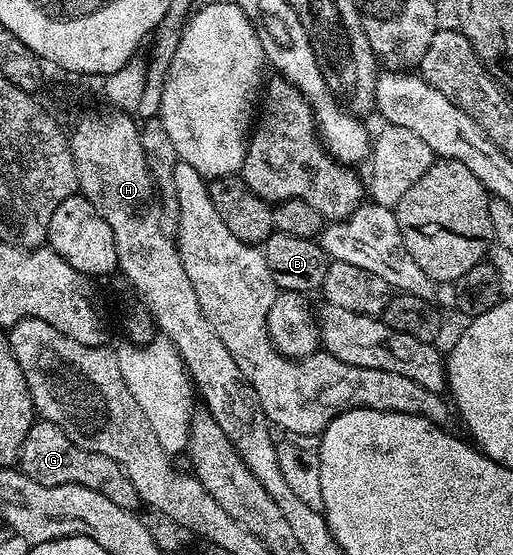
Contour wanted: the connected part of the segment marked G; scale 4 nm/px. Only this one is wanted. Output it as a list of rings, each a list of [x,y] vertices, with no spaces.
[[[36,421],[32,424],[28,429],[28,437],[24,437],[24,445],[20,445],[17,466],[22,474],[40,485],[55,487],[75,483],[99,491],[108,497],[108,501],[127,509],[137,508],[140,503],[136,489],[118,464],[100,453],[85,451],[83,447],[76,446],[54,423]]]

